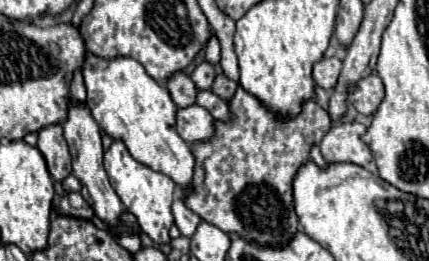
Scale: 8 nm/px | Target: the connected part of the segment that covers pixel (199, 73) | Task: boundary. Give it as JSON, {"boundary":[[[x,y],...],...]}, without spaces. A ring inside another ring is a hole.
{"boundary":[[[202,61],[200,65],[196,65],[196,69],[192,71],[192,81],[196,83],[198,89],[210,89],[214,83],[214,75],[216,75],[216,67],[212,63]]]}

